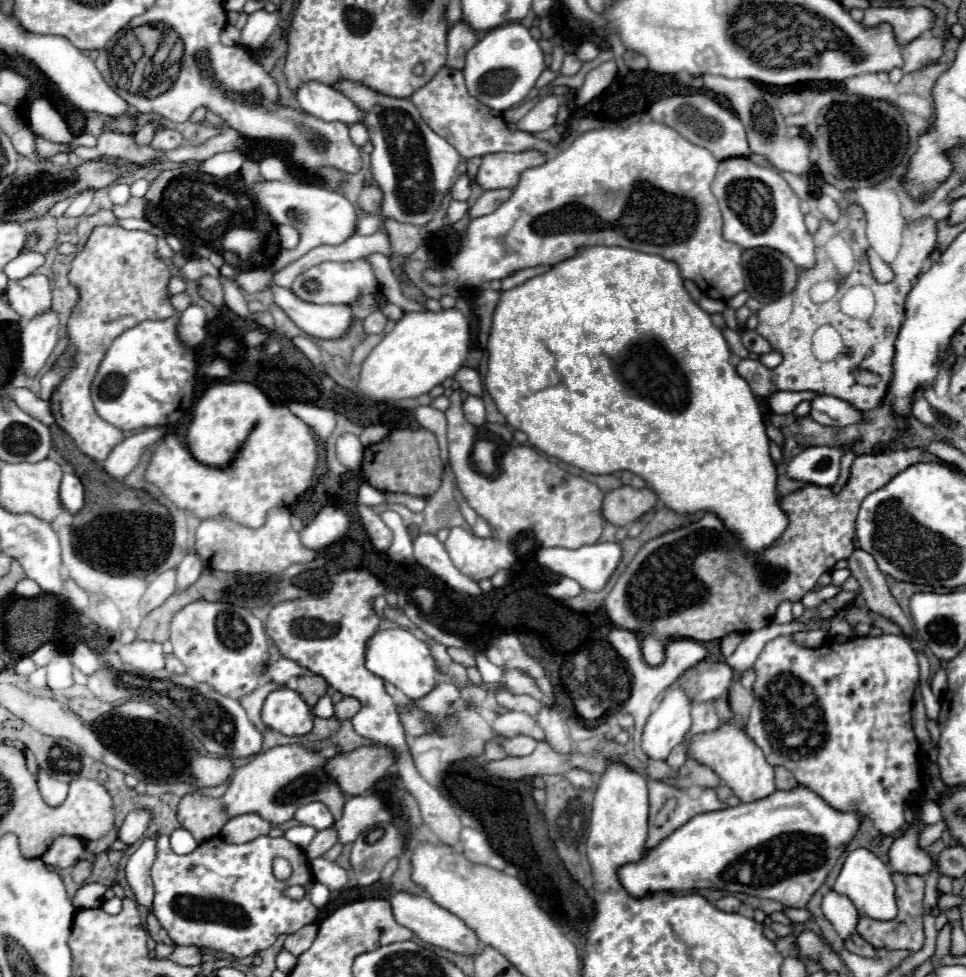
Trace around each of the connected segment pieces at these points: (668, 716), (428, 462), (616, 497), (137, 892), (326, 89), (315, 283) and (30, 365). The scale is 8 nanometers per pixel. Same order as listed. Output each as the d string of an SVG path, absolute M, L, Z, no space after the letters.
M670 688L656 712L650 714L642 734L642 750L650 758L666 758L692 726L692 698L682 688Z
M426 428L420 430L394 430L388 438L366 448L364 478L382 492L406 492L420 498L430 498L438 488L444 474L444 466L438 452L438 442L434 434Z
M620 486L606 494L602 514L614 526L626 526L640 520L644 514L656 510L658 498L650 488L636 490L632 486Z
M146 838L140 848L128 858L126 864L126 878L134 892L134 900L140 906L146 906L148 912L152 912L152 900L154 900L154 886L150 878L150 866L156 856L156 840Z
M306 82L298 88L296 94L304 112L314 114L326 122L340 120L352 124L364 118L364 112L358 106L354 106L344 94L322 82Z
M366 260L322 262L320 266L314 266L314 268L306 270L304 274L300 274L292 284L292 292L298 298L302 298L306 302L314 302L314 304L354 304L358 300L358 296L374 294L378 290L380 290L380 286L374 278L372 266Z
M48 310L46 314L24 324L20 334L22 344L22 374L34 378L48 364L48 358L58 342L58 314Z

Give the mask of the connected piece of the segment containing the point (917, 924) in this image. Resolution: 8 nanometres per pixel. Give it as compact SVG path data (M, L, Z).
M892 874L894 884L896 884L896 900L898 900L898 916L890 922L876 922L870 918L860 916L856 932L870 942L874 948L888 948L888 950L920 950L924 942L924 932L922 932L922 916L924 916L924 878L916 874Z

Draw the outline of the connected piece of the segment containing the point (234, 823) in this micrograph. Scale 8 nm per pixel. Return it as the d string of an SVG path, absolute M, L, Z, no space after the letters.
M244 814L232 818L222 828L222 838L230 844L246 844L250 840L256 840L258 836L264 836L272 830L272 824L262 820L258 814Z

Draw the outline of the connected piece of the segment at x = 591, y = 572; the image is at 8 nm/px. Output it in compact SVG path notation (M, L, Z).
M592 544L592 546L582 546L578 550L540 548L536 552L536 560L538 560L538 564L550 568L556 574L574 578L584 590L600 592L606 586L606 582L610 580L610 576L614 574L614 570L618 568L618 564L622 560L622 548L618 544Z

